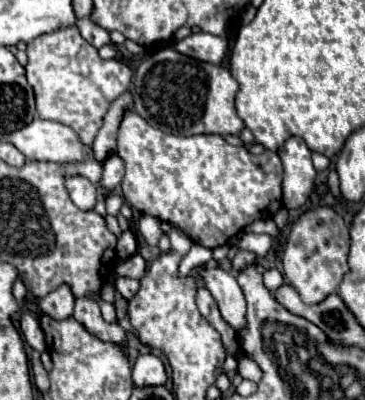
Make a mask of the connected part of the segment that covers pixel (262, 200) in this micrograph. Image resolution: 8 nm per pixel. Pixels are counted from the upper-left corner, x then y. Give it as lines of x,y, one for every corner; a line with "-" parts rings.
126,109
118,129
118,151
126,165
122,179
124,199
144,215
158,217
182,229
190,239
204,247
218,247
230,241
238,231
260,219
272,219
282,207
282,161
276,153
264,151
252,155
246,147
228,145
220,135
166,135
148,125
134,109

